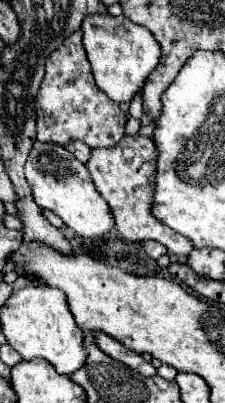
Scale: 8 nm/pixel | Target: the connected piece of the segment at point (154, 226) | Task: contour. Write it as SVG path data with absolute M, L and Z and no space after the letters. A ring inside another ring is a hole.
M125 137L115 147L107 149L91 149L91 159L87 161L89 175L95 183L95 189L99 195L109 203L111 213L115 217L115 227L119 233L129 241L159 241L169 249L173 255L189 255L193 245L183 235L171 231L163 223L159 223L151 213L151 197L153 197L153 185L155 185L155 163L157 163L157 151L151 141L151 137Z

